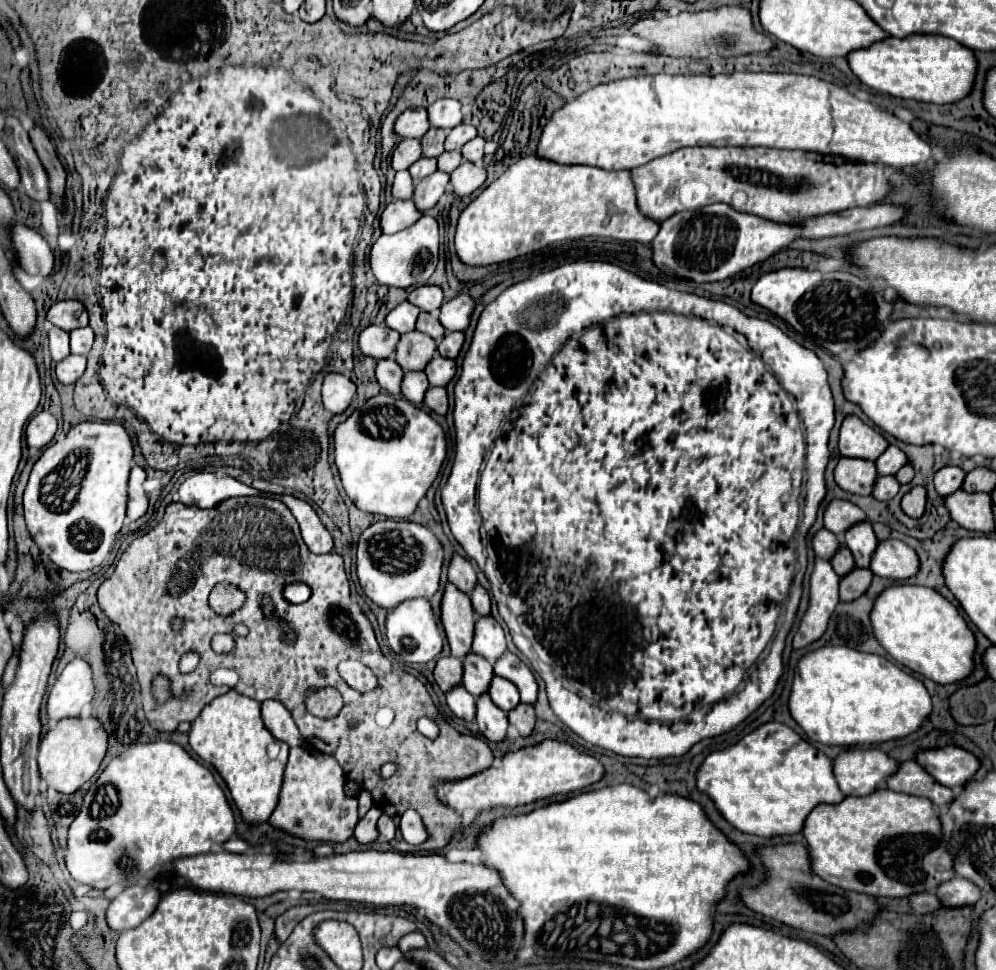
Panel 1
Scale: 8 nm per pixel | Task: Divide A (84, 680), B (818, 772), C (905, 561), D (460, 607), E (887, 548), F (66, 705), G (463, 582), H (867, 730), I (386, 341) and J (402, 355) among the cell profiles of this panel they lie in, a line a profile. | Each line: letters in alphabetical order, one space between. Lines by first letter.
A F
B
C E
D
G
H
I
J

